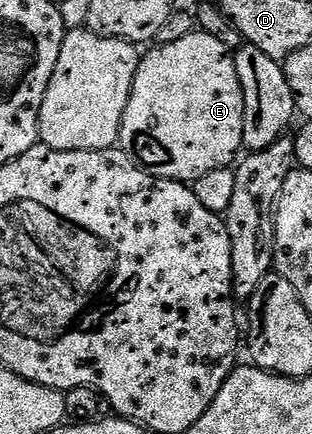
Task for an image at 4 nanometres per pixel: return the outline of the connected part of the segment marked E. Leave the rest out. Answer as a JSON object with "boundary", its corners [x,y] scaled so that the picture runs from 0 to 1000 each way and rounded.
{"boundary":[[[644,74],[590,83],[590,92],[561,92],[554,101],[497,104],[481,113],[494,115],[452,127],[429,177],[391,279],[388,343],[487,406],[554,419],[619,424],[641,406],[692,396],[692,387],[737,382],[766,362],[763,346],[779,343],[782,313],[782,212],[744,115],[692,81]]]}

